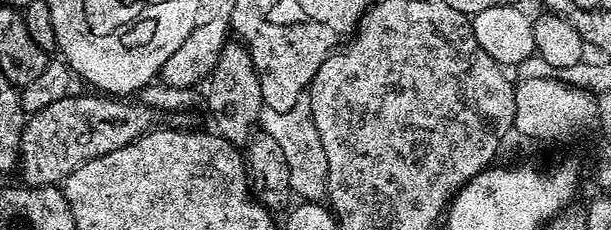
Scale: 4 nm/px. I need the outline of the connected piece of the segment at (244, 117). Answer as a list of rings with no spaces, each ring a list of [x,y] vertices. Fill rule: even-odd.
[[[229,41],[224,44],[214,69],[208,74],[206,86],[208,88],[204,91],[204,99],[208,102],[208,111],[212,114],[213,125],[216,126],[213,127],[215,134],[221,135],[235,148],[243,148],[252,132],[257,130],[260,111],[265,106],[254,61],[243,43]]]

